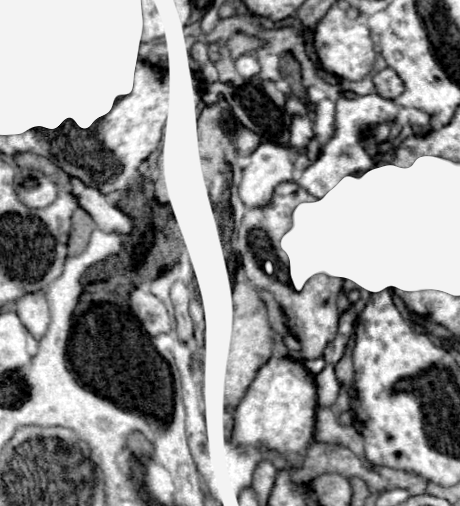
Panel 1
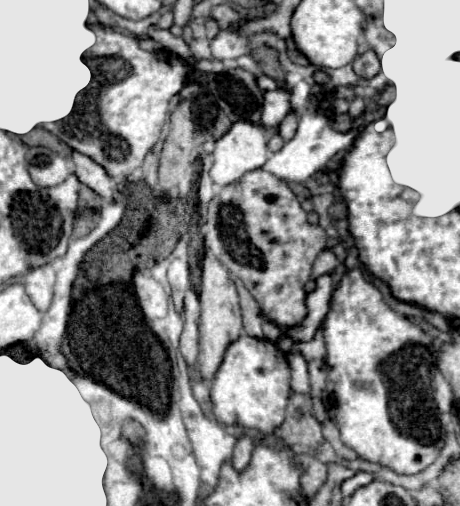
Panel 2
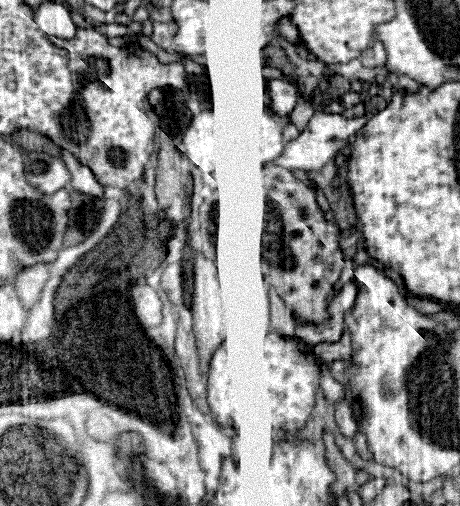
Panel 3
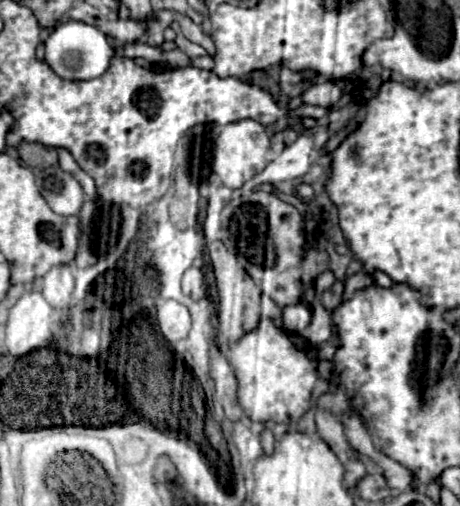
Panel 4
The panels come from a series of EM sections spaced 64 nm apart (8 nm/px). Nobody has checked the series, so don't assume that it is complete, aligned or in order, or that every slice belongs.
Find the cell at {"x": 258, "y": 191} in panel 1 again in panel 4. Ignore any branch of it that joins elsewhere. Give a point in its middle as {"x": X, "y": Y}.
{"x": 241, "y": 151}

